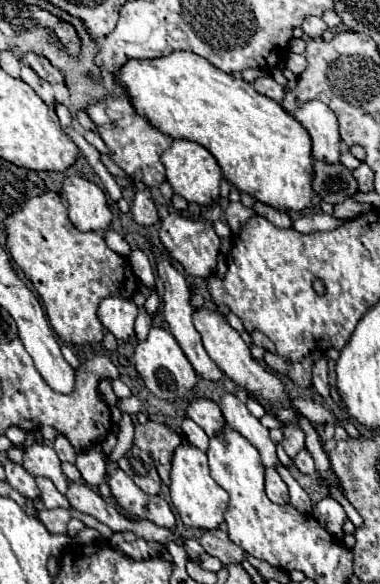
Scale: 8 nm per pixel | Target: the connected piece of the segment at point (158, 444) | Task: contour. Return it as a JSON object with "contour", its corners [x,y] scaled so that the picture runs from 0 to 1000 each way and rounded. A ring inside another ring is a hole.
{"contour":[[[389,719],[379,726],[363,723],[353,729],[353,764],[363,764],[368,771],[379,771],[400,781],[411,805],[437,832],[447,829],[453,777],[474,757],[479,757],[479,750],[458,736],[447,736],[442,729],[421,726],[421,723]]]}

